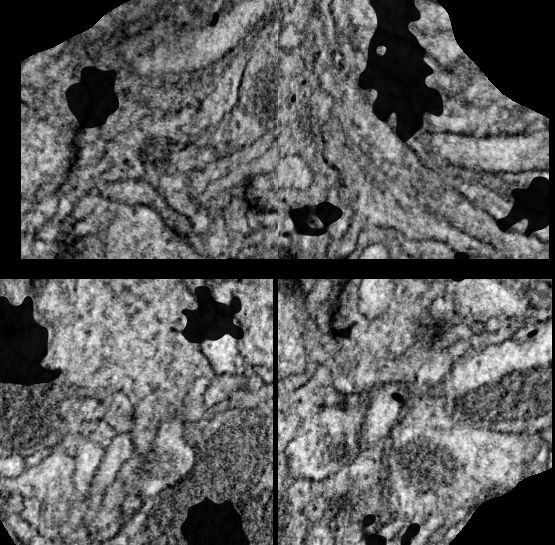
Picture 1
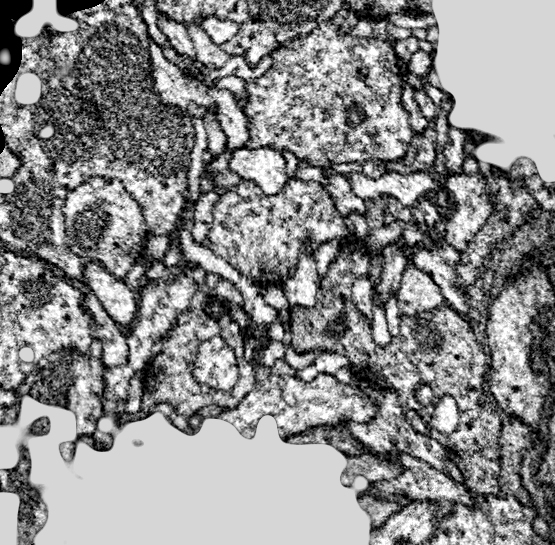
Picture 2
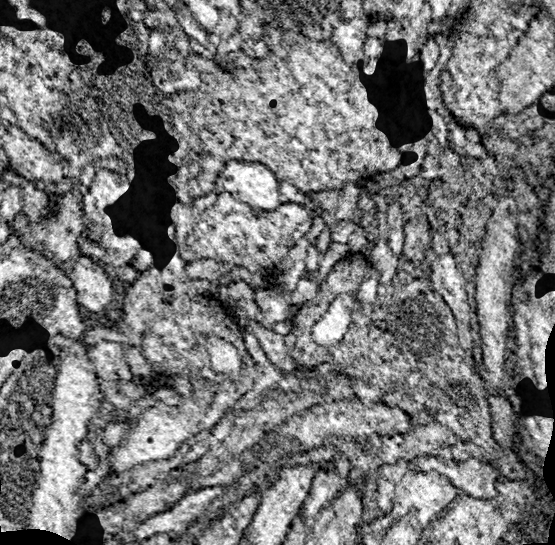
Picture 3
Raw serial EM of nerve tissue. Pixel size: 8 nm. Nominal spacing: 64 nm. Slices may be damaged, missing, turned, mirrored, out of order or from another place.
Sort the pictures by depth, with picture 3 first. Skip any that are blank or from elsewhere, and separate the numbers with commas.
3, 1, 2

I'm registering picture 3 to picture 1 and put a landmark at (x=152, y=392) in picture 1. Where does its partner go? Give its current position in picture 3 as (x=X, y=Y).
(x=241, y=99)

